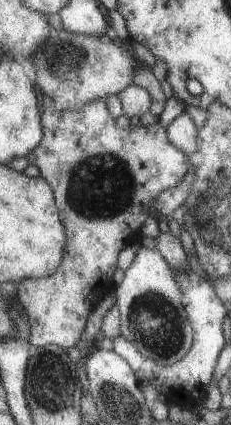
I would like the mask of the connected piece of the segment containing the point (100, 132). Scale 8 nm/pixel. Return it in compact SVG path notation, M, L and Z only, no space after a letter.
M48 96L43 97L43 109L40 116L40 125L42 128L42 135L38 145L29 151L24 157L30 165L38 168L39 175L46 183L50 186L53 193L54 203L58 208L59 218L65 231L65 246L60 260L60 265L53 274L45 275L38 279L24 278L18 280L17 286L17 303L22 304L23 310L26 312L27 320L29 323L29 343L32 346L45 346L48 344L54 344L67 350L69 347L76 345L80 333L84 329L86 317L90 313L94 303L96 303L104 294L110 292L114 288L114 282L112 281L111 275L114 273L116 266L116 255L126 245L139 242L142 238L140 233L140 223L144 220L149 210L150 202L164 190L175 186L187 172L188 166L190 165L190 157L185 153L182 153L178 148L175 148L170 141L168 141L166 130L157 121L153 125L147 127L133 127L129 125L120 129L114 126L114 118L106 110L104 99L95 99L87 104L84 104L80 109L74 111L62 111L57 110L52 103L52 100Z

